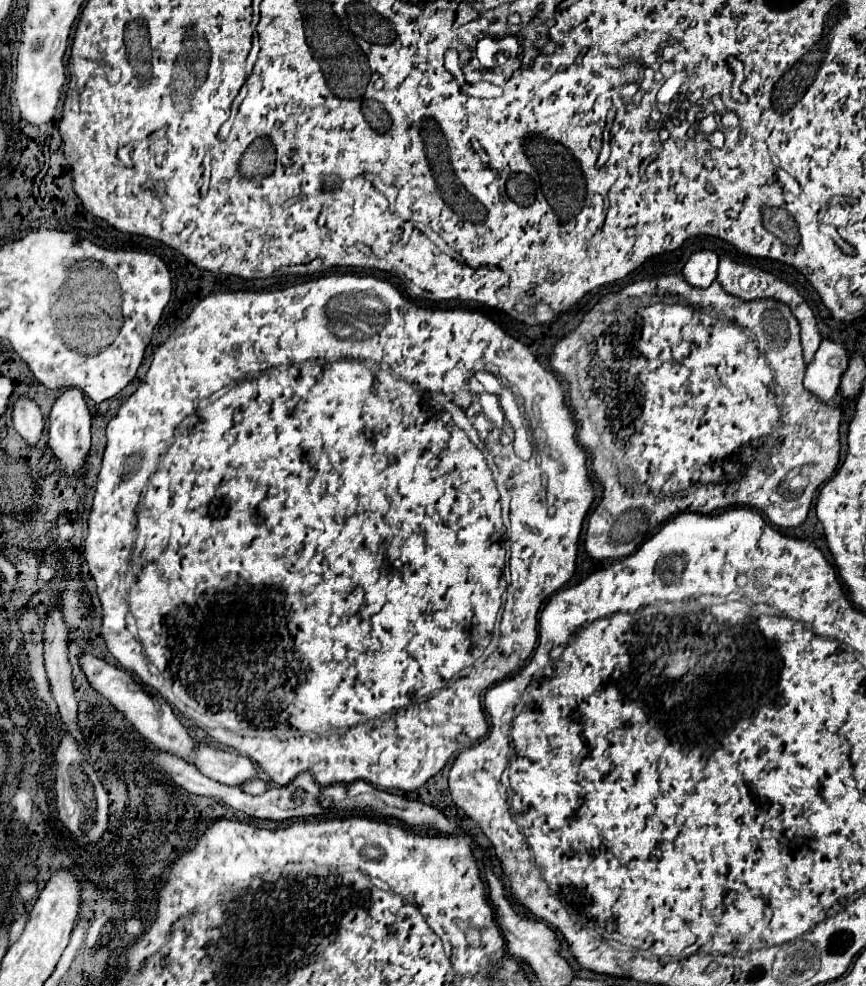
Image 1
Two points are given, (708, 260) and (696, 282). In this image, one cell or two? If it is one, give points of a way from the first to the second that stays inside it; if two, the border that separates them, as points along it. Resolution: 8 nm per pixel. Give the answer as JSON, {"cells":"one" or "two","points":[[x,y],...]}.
{"cells":"one","points":[[695,268]]}

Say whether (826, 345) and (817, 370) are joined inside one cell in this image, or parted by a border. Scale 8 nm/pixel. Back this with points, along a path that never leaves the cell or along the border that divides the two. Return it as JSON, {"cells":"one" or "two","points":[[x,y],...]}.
{"cells":"one","points":[[824,358]]}

